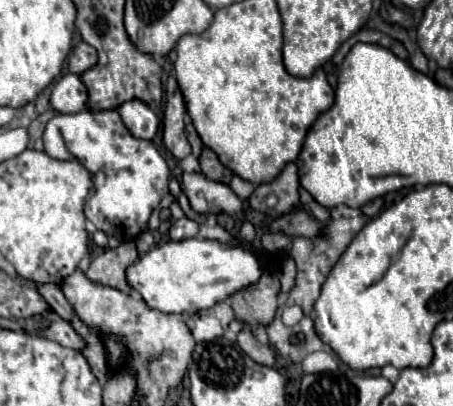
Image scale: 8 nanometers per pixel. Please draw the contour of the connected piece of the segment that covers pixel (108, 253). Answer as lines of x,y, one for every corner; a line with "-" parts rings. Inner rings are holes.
122,243
120,247
106,249
102,255
94,257
86,271
86,277
100,285
108,285
122,293
130,293
132,289
126,281
126,269
136,259
138,259
138,253
134,243

